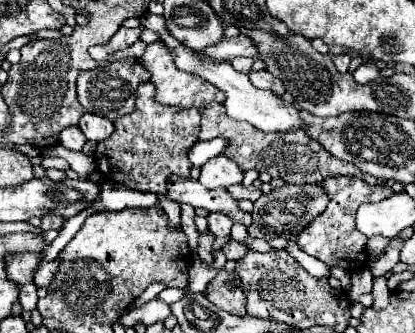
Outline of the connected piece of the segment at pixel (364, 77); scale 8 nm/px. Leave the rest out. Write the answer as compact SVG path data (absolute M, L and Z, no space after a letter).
M368 63L368 65L360 65L352 75L354 75L354 81L358 83L358 85L366 85L366 83L370 83L374 77L378 77L378 67L376 65L372 65L372 63Z

